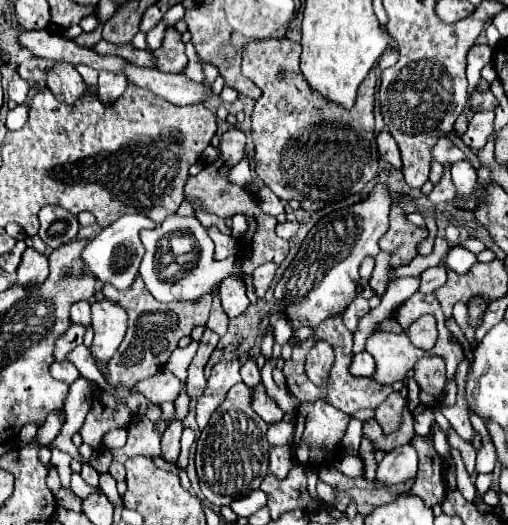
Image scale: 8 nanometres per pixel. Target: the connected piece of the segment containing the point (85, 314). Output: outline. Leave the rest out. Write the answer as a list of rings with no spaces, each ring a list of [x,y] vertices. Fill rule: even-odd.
[[[77,301],[71,309],[71,321],[81,323],[85,327],[91,325],[91,313],[89,313],[89,301]]]

